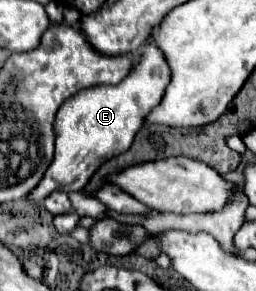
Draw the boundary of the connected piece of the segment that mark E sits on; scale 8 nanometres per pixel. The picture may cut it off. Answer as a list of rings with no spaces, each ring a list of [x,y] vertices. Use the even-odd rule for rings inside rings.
[[[147,40],[139,62],[123,82],[119,82],[117,86],[93,86],[77,92],[71,100],[67,100],[57,112],[55,158],[47,168],[47,176],[43,176],[43,180],[37,184],[35,192],[27,196],[27,200],[41,202],[53,190],[83,190],[101,164],[105,164],[113,156],[123,154],[131,146],[149,112],[161,102],[169,82],[171,68],[165,54],[159,50],[155,40]]]

